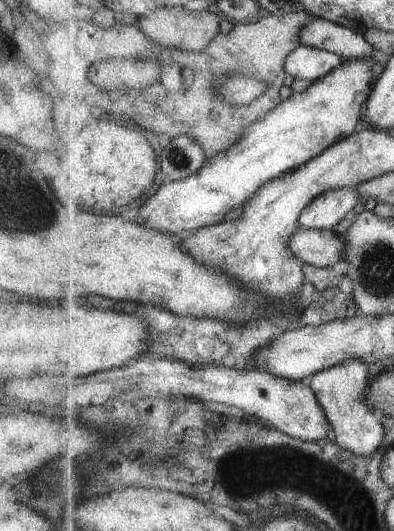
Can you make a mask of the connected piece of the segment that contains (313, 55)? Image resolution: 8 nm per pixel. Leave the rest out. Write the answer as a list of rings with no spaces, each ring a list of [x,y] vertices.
[[[300,45],[289,56],[286,70],[294,78],[316,82],[339,67],[344,58],[335,52]]]

